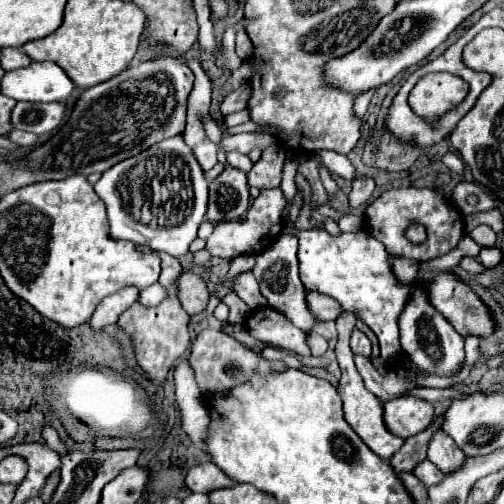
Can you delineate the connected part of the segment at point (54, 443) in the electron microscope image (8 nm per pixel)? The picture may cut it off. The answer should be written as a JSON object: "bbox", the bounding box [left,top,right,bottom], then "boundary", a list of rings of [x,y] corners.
{"bbox":[44,427,70,455],"boundary":[[[46,427],[46,429],[44,429],[44,441],[46,441],[46,445],[48,445],[48,447],[52,447],[54,451],[58,451],[60,455],[62,455],[62,453],[66,455],[66,453],[70,451],[70,449],[60,441],[58,433],[56,433],[52,427]]]}

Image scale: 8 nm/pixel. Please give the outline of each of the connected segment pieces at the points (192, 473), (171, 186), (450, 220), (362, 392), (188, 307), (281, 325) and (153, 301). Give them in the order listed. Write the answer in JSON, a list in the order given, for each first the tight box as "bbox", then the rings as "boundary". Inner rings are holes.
[{"bbox":[186,461,234,493],"boundary":[[[212,461],[202,463],[202,465],[194,465],[186,475],[186,485],[194,493],[210,493],[214,489],[230,487],[232,483],[234,481],[226,473],[222,473],[222,469],[218,469]]]},{"bbox":[94,137,208,257],"boundary":[[[172,137],[142,151],[138,157],[124,159],[112,169],[104,171],[100,181],[94,185],[94,189],[98,197],[106,203],[112,237],[132,241],[138,245],[148,245],[154,251],[164,251],[174,257],[182,257],[188,253],[188,247],[196,239],[196,231],[206,217],[206,203],[208,203],[206,185],[208,183],[204,179],[204,173],[198,161],[194,159],[190,147],[184,143],[182,137]],[[150,169],[162,169],[164,207],[160,205],[158,211],[154,207],[152,221],[140,223],[140,209],[148,203],[146,199],[142,203],[132,203],[132,201],[128,203],[128,183],[148,183],[148,187],[152,189]]]},{"bbox":[364,189,464,261],"boundary":[[[390,189],[384,191],[374,203],[368,205],[364,219],[368,221],[368,233],[376,237],[392,257],[408,257],[414,261],[430,261],[440,255],[446,255],[452,247],[456,247],[458,239],[464,235],[462,215],[456,211],[456,227],[454,227],[454,207],[446,197],[432,189]],[[410,221],[422,223],[428,231],[428,239],[422,245],[414,245],[404,237],[404,229]]]},{"bbox":[336,313,402,461],"boundary":[[[342,313],[338,319],[336,319],[336,327],[338,327],[338,343],[336,343],[336,357],[338,357],[338,363],[340,363],[340,369],[342,369],[342,377],[340,377],[340,387],[338,387],[338,393],[344,401],[344,417],[346,417],[346,423],[362,437],[362,441],[378,455],[382,457],[384,461],[388,461],[400,447],[402,447],[402,439],[392,435],[386,425],[384,425],[384,419],[382,419],[382,401],[372,395],[364,383],[362,383],[362,377],[356,373],[356,367],[354,367],[354,355],[350,351],[350,333],[356,325],[356,317],[352,313]]]},{"bbox":[176,269,210,315],"boundary":[[[184,269],[180,273],[180,277],[176,279],[176,289],[178,289],[180,303],[188,315],[200,313],[206,307],[208,297],[210,297],[208,287],[206,287],[204,279],[200,275],[196,275],[192,269]]]},{"bbox":[246,307,310,357],"boundary":[[[270,307],[252,311],[246,319],[246,329],[252,337],[256,337],[264,343],[292,351],[302,357],[310,355],[310,347],[306,343],[308,333],[294,327],[292,321],[288,321],[282,313],[270,309]]]},{"bbox":[138,283,168,307],"boundary":[[[154,283],[154,285],[150,285],[148,289],[142,289],[142,291],[140,291],[138,301],[140,301],[142,305],[146,305],[146,307],[154,307],[154,305],[158,305],[164,297],[168,297],[168,291],[166,291],[160,283]]]}]

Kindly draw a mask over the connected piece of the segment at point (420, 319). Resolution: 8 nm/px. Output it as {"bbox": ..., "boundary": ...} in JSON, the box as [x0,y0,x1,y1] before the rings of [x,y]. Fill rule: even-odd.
{"bbox":[400,291,464,377],"boundary":[[[416,291],[412,301],[408,301],[406,309],[400,315],[400,345],[412,363],[428,375],[444,375],[456,377],[464,363],[464,339],[454,331],[454,327],[428,303],[424,291]]]}

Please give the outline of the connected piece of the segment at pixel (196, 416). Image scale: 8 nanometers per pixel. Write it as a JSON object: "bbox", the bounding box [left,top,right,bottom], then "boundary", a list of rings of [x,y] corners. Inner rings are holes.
{"bbox":[174,359,208,443],"boundary":[[[182,359],[174,369],[174,383],[176,383],[176,403],[182,413],[182,429],[192,437],[194,443],[204,441],[206,425],[208,425],[208,409],[204,407],[204,399],[198,383],[194,379],[194,369],[190,367],[188,359]]]}

